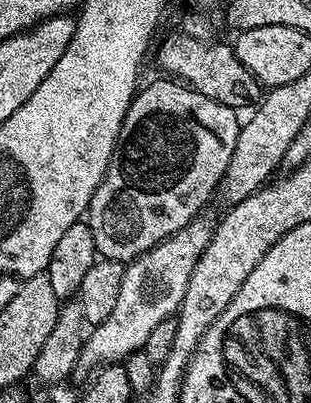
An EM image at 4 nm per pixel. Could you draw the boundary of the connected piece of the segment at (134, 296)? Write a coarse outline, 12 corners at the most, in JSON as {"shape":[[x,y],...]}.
{"shape":[[196,217],[127,262],[77,378],[141,352],[175,318],[214,232]]}

